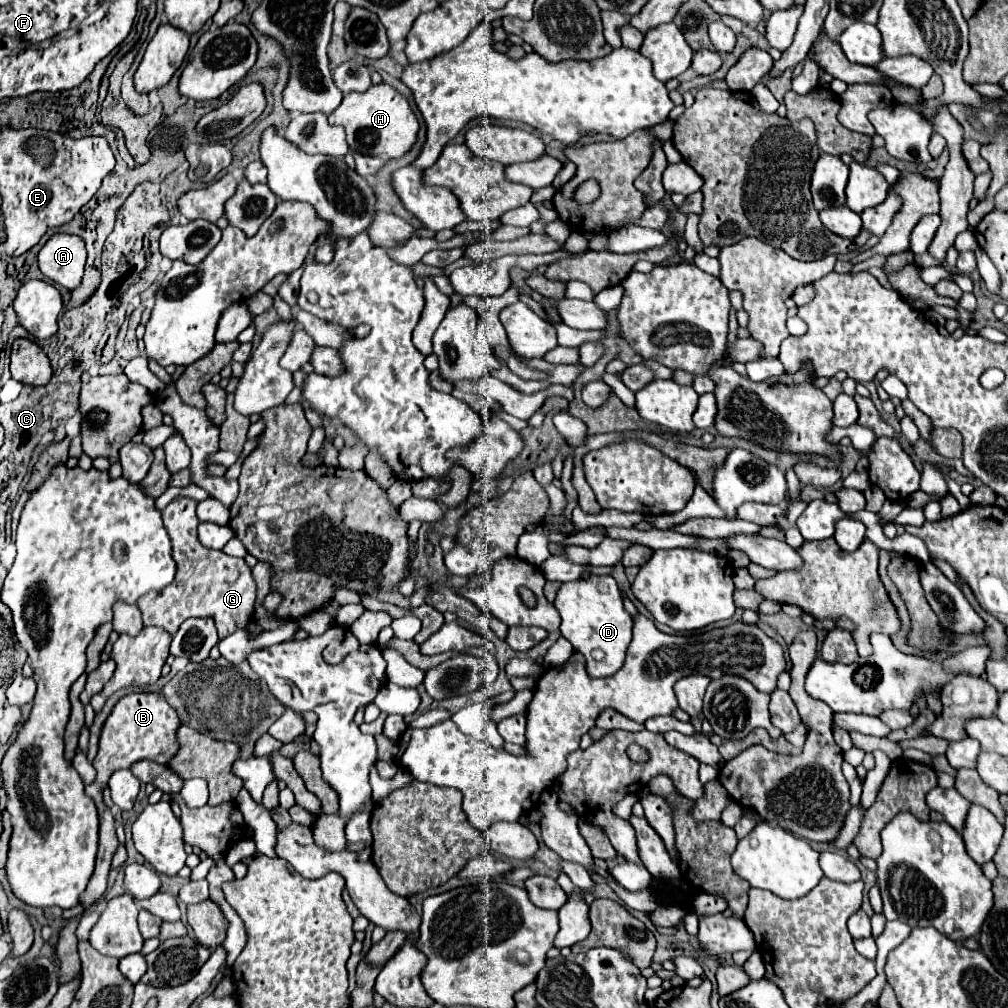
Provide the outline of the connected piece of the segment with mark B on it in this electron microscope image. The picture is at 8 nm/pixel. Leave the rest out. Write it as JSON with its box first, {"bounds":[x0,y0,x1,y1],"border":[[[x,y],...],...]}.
{"bounds":[85,693,181,801],"border":[[[129,693],[121,697],[101,727],[99,751],[93,759],[97,777],[91,785],[85,787],[85,793],[93,797],[93,801],[103,801],[103,789],[107,787],[109,777],[119,769],[129,769],[139,759],[151,759],[155,763],[169,765],[171,757],[179,749],[179,725],[181,721],[177,717],[177,711],[165,701],[161,693]]]}

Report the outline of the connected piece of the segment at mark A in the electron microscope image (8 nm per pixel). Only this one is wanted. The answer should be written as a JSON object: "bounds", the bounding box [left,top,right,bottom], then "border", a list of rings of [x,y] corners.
{"bounds":[39,235,85,291],"border":[[[53,235],[43,249],[39,251],[39,269],[41,273],[57,283],[73,291],[83,277],[85,267],[85,243],[77,235]]]}

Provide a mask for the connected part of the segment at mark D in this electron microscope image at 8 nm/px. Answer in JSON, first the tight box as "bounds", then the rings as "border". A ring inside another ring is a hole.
{"bounds":[555,575,633,677],"border":[[[591,575],[587,579],[563,583],[555,597],[555,609],[561,615],[561,635],[575,651],[585,655],[591,677],[609,677],[621,669],[631,643],[633,619],[625,611],[621,591],[611,575]]]}

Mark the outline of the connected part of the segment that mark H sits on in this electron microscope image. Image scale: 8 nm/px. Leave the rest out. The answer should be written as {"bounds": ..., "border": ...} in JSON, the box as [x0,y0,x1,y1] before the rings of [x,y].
{"bounds":[329,83,419,159],"border":[[[387,83],[373,85],[365,93],[347,93],[341,105],[329,115],[329,123],[345,127],[349,147],[359,155],[371,157],[385,155],[389,159],[399,159],[415,145],[419,133],[419,121],[407,99]]]}

